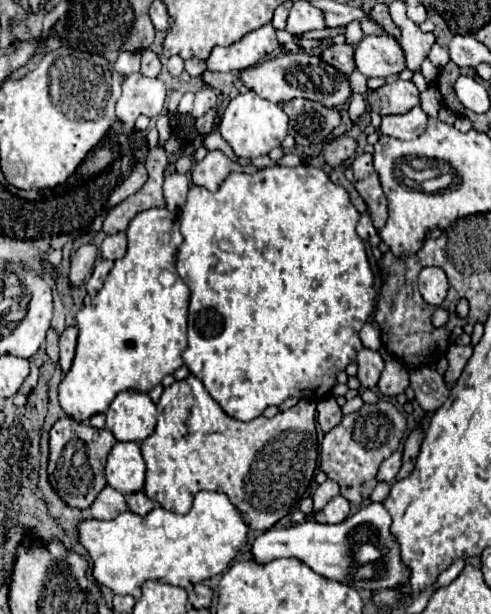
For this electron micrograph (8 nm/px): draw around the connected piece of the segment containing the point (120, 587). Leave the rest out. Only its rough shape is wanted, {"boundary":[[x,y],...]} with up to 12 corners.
{"boundary":[[220,492],[84,520],[94,578],[204,582],[234,564],[244,514]]}

